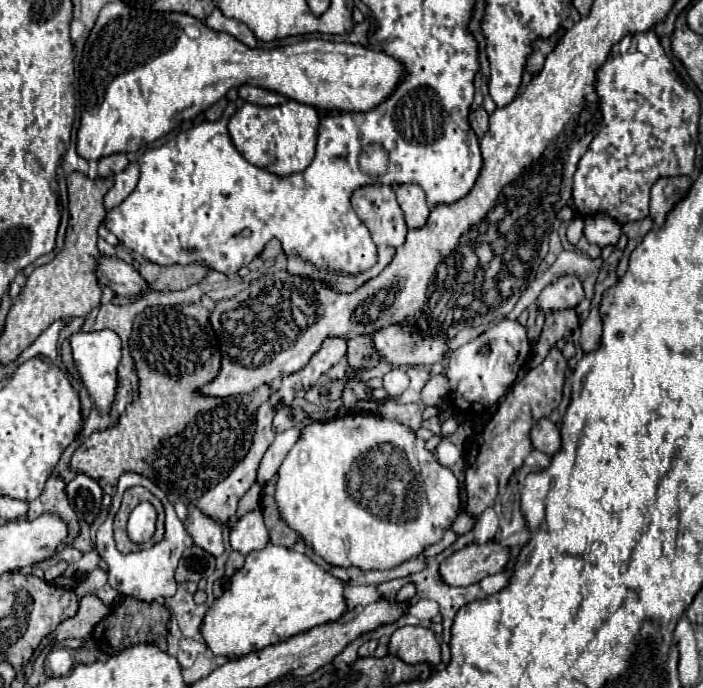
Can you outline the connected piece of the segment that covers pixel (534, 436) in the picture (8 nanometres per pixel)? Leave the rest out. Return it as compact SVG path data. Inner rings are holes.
M539 420L533 430L531 430L531 444L535 450L553 456L559 452L561 448L561 436L559 436L559 428L549 420Z

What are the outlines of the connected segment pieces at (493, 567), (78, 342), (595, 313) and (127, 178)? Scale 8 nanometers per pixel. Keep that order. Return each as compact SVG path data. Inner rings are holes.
M489 540L485 544L469 544L443 560L439 572L449 586L469 586L485 576L503 572L509 562L509 548Z
M111 330L75 334L75 336L71 336L71 350L73 350L73 360L77 364L79 376L81 376L83 384L87 386L97 410L101 414L107 414L111 404L113 404L115 386L117 386L117 364L119 364L119 358L121 358L121 340L119 340L119 336Z
M592 308L589 318L581 324L581 348L583 352L595 352L599 348L603 330L603 318L600 316L599 308Z
M133 162L133 164L127 166L125 172L121 172L121 174L115 176L115 184L107 192L107 196L105 196L105 208L111 210L117 204L121 204L135 190L137 182L139 182L139 164Z

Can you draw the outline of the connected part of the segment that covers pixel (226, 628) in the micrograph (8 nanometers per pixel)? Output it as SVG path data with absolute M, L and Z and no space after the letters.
M267 544L259 552L247 554L245 566L229 580L229 586L225 586L223 594L215 598L205 612L201 620L201 636L207 648L215 656L225 656L229 660L243 658L255 650L263 650L267 646L285 642L291 636L303 634L315 626L335 622L345 612L345 600L343 600L343 582L321 570L317 564L313 564L307 556L291 552L287 548Z

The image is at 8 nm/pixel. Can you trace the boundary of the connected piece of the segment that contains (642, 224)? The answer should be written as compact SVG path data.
M643 218L643 220L637 220L637 222L631 222L631 224L625 224L625 226L623 226L623 232L627 234L629 242L627 242L627 248L625 248L623 262L619 264L619 272L617 272L619 278L625 274L625 266L627 266L629 254L639 246L639 242L643 240L643 236L645 236L647 232L651 232L651 230L653 230L653 220L651 220L651 218Z

